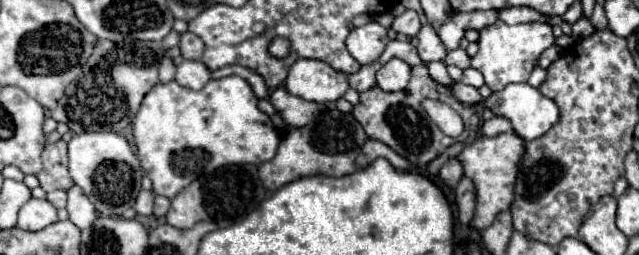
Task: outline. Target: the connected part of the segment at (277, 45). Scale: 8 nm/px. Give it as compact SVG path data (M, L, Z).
M277 38L277 40L271 40L271 46L269 46L269 54L273 58L285 58L289 54L289 40L285 38Z

